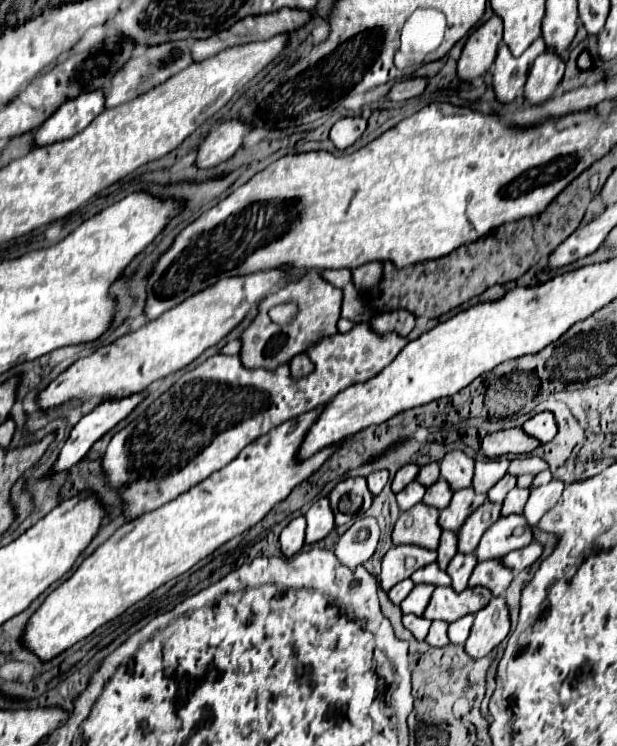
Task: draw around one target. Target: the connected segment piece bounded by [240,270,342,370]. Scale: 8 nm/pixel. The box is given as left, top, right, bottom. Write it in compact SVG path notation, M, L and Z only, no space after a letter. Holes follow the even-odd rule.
M308 270L300 280L296 282L292 280L290 284L282 286L278 292L268 294L266 298L260 300L256 318L240 336L242 366L250 370L256 370L256 368L276 370L280 364L288 364L294 356L304 354L310 346L318 344L322 338L334 336L338 332L336 324L340 320L340 306L342 306L342 292L330 282L326 282L318 270ZM286 302L294 302L298 306L296 318L286 326L274 324L268 316L268 310Z

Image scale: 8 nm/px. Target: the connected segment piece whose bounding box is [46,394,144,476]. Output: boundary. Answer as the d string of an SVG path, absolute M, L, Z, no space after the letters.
M134 394L124 400L102 402L90 414L80 418L80 422L72 428L64 448L60 450L58 460L54 462L54 466L50 468L50 472L46 476L64 472L64 470L72 468L76 462L80 462L84 458L84 454L92 448L92 444L96 440L100 440L108 430L112 430L120 420L124 420L128 416L128 412L132 412L134 406L142 398L144 398L142 394Z

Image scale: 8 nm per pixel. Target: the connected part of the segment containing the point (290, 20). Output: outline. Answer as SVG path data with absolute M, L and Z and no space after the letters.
M282 8L278 12L270 14L260 14L260 16L246 16L238 20L234 26L228 30L222 30L206 40L198 40L192 44L192 60L202 62L204 58L216 56L218 52L256 42L256 40L270 40L278 34L290 32L298 26L304 26L310 20L310 12L300 12L300 10L290 10Z

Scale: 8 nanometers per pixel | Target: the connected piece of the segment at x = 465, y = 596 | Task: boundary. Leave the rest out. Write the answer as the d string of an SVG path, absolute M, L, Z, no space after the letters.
M440 586L434 590L430 604L424 612L424 618L428 620L444 620L448 624L456 622L458 618L466 614L476 614L486 602L492 598L490 590L478 586L478 588L466 588L462 594L454 592L448 586Z

